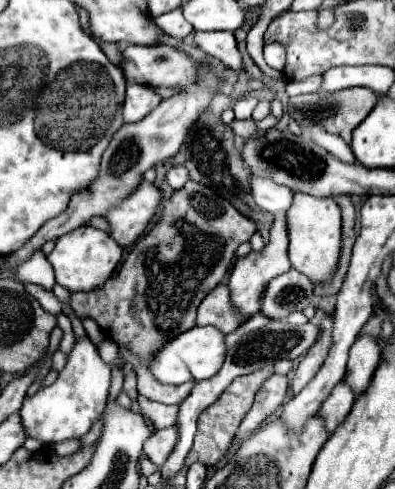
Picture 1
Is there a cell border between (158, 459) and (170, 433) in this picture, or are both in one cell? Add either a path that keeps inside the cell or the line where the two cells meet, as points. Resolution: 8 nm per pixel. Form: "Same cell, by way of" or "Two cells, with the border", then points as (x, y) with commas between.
Same cell, by way of (164, 446)

